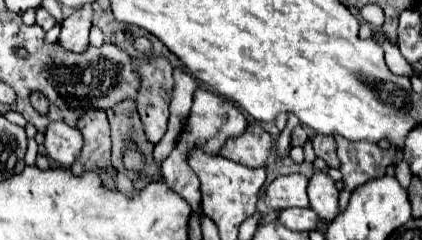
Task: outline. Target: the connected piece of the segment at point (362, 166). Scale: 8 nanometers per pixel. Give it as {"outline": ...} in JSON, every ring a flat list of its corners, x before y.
{"outline":[[336,134,336,146,338,146,338,158,340,158,340,172,344,180,344,188,340,190,340,212,346,210,348,198,354,188,368,182,370,178,382,176,386,172,386,166,392,164,398,148,390,146,388,150,378,148,370,142,350,142,344,136]]}

